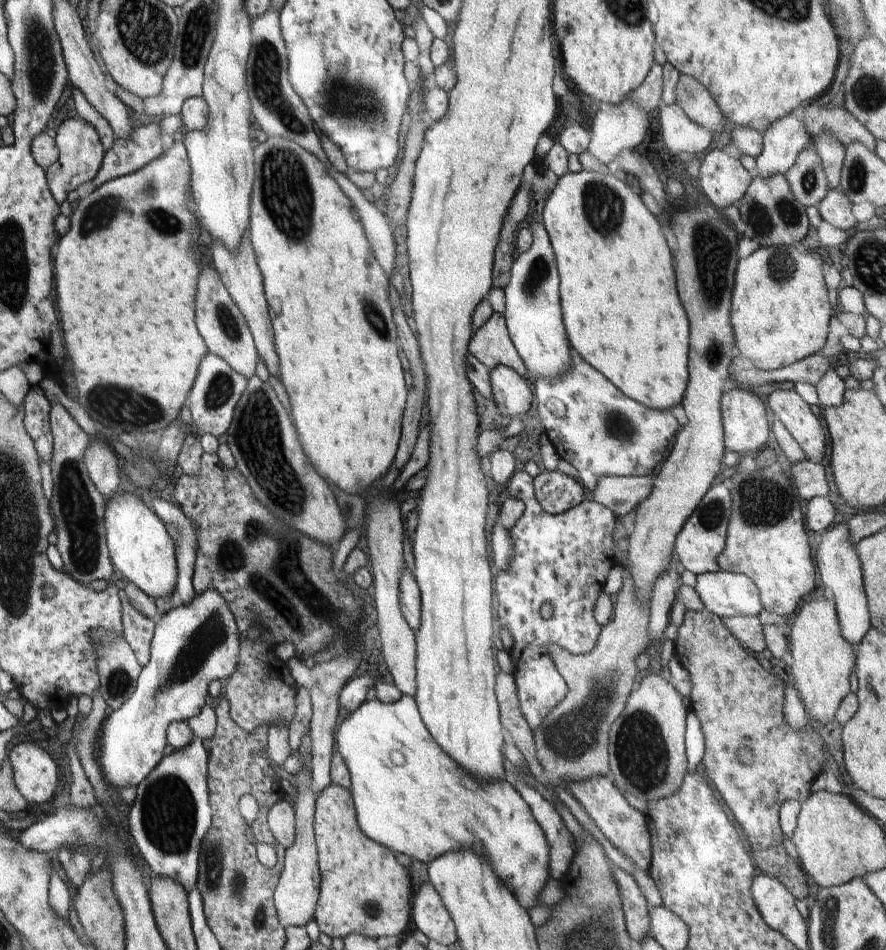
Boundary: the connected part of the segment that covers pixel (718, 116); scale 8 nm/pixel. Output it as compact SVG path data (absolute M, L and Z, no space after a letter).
M679 76L675 84L675 106L681 106L685 116L709 132L719 132L725 116L719 112L709 90L693 76Z

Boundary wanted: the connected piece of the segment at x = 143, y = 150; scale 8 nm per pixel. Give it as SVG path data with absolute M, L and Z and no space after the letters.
M157 122L157 124L135 128L131 136L115 138L111 148L105 150L101 168L97 176L91 180L91 184L95 188L103 186L103 182L137 172L151 160L159 158L163 154L159 136L161 136L161 126Z

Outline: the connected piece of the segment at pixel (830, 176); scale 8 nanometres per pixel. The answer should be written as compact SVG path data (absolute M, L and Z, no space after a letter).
M823 132L821 136L815 138L815 152L821 158L829 192L837 190L839 180L841 180L841 166L843 166L843 158L845 158L845 146L841 146L831 134Z

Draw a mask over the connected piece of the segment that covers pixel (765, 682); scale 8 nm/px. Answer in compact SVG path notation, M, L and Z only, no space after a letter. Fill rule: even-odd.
M707 608L693 612L685 610L683 622L677 630L677 640L675 640L675 658L679 664L687 670L689 680L693 684L691 688L691 708L701 724L703 736L705 736L705 754L703 754L703 770L709 776L713 788L719 792L721 800L727 804L731 810L735 822L741 826L745 840L749 844L751 856L755 866L763 872L763 876L769 876L773 880L779 880L787 892L795 900L803 900L809 896L805 876L801 874L799 864L783 850L783 832L779 826L779 808L781 804L795 800L795 802L805 802L811 796L811 782L823 772L825 758L821 748L823 740L819 734L815 734L809 726L807 732L797 734L793 732L783 716L781 716L781 702L783 702L783 688L785 682L779 676L767 674L755 658L743 648L743 644L727 630L727 626L721 622L719 616L711 614ZM739 748L747 748L753 756L751 764L743 764L737 756Z

